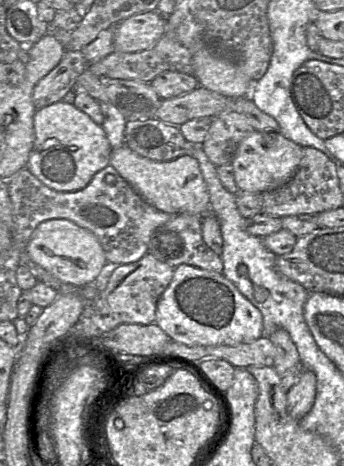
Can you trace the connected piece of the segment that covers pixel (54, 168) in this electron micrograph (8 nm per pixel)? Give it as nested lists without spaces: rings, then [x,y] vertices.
[[[63,101],[37,109],[35,139],[27,162],[28,170],[43,184],[60,192],[73,192],[88,185],[93,176],[110,165],[112,147],[103,127],[74,104]]]

